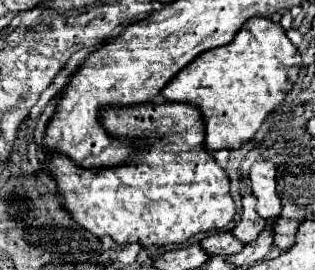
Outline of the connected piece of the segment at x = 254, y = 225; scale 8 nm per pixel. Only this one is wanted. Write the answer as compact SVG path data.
M245 195L241 221L235 225L233 233L243 243L251 243L251 239L255 239L259 235L259 231L263 231L265 227L267 227L267 221L263 221L255 211L255 195Z

